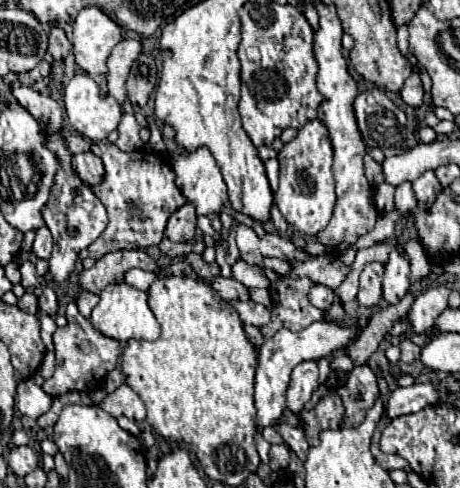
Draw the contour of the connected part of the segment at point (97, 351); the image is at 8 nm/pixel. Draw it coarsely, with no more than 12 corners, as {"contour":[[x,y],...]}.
{"contour":[[77,309],[53,333],[51,397],[93,391],[117,367],[119,341]]}

